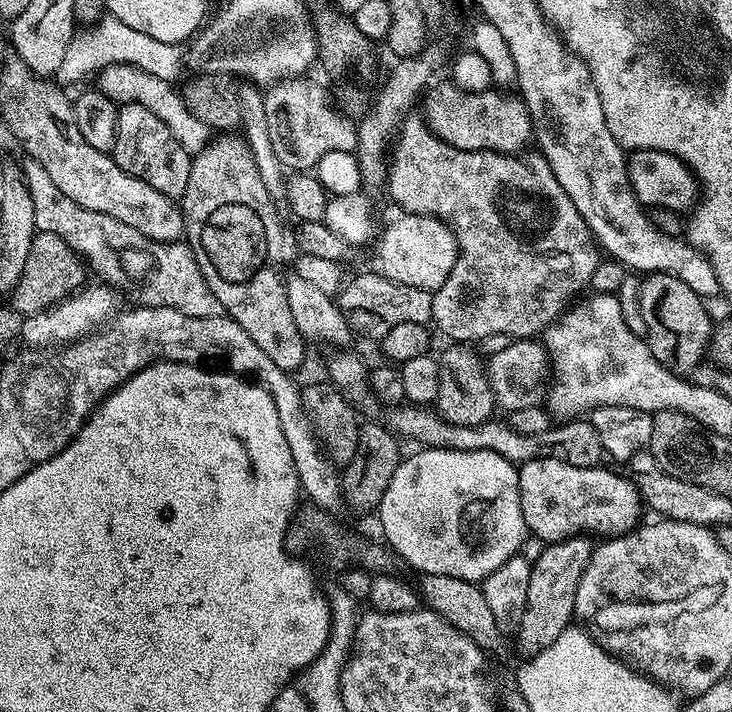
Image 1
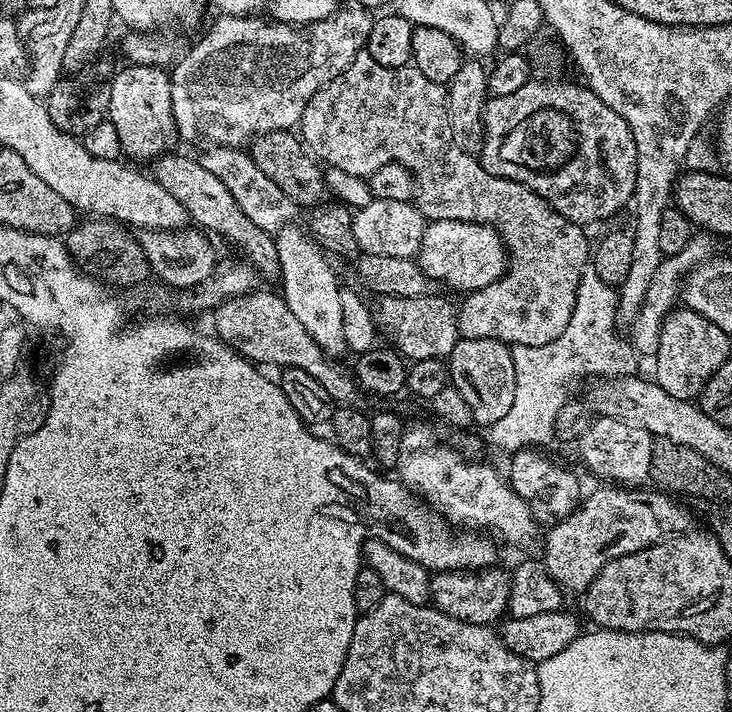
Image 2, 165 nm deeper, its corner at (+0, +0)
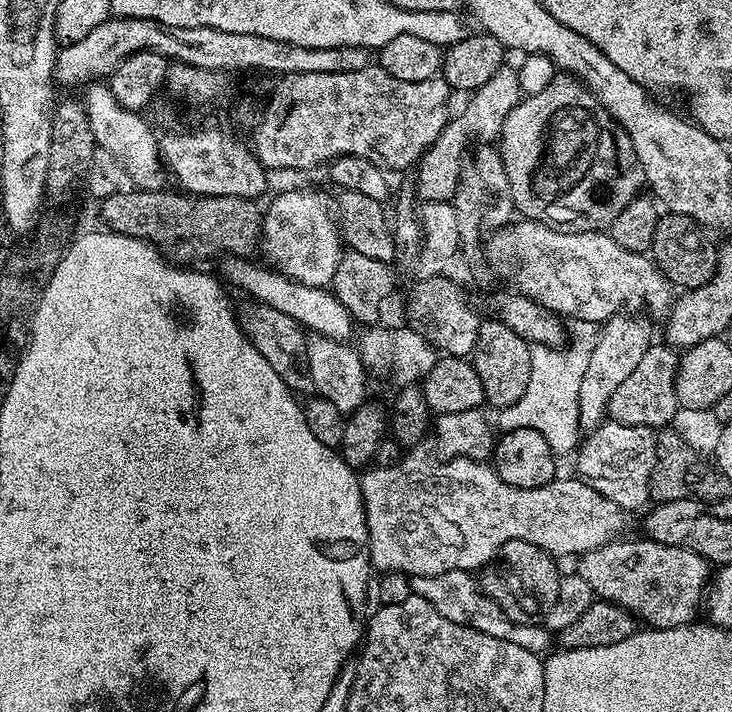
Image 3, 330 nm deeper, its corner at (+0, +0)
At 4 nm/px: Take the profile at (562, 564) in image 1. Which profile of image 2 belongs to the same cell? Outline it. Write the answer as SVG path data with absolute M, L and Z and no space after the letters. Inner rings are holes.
M600 486L592 493L585 495L577 504L575 510L561 520L555 521L544 540L544 555L542 561L550 578L565 593L577 592L583 594L594 582L603 568L612 560L622 558L626 554L634 554L652 544L677 534L683 534L693 527L692 516L679 504L679 499L673 498L663 490L647 492L644 486Z

